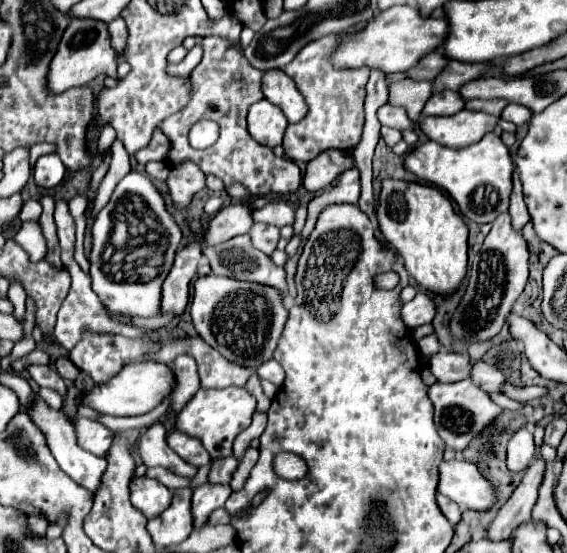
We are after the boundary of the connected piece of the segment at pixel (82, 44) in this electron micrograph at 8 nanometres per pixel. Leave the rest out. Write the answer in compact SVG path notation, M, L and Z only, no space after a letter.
M71 18L69 26L59 42L57 54L51 62L51 72L47 78L51 92L59 94L73 86L87 86L99 74L117 78L117 62L119 62L119 56L111 46L111 36L109 36L105 22L91 20L91 18L75 18L75 20Z

